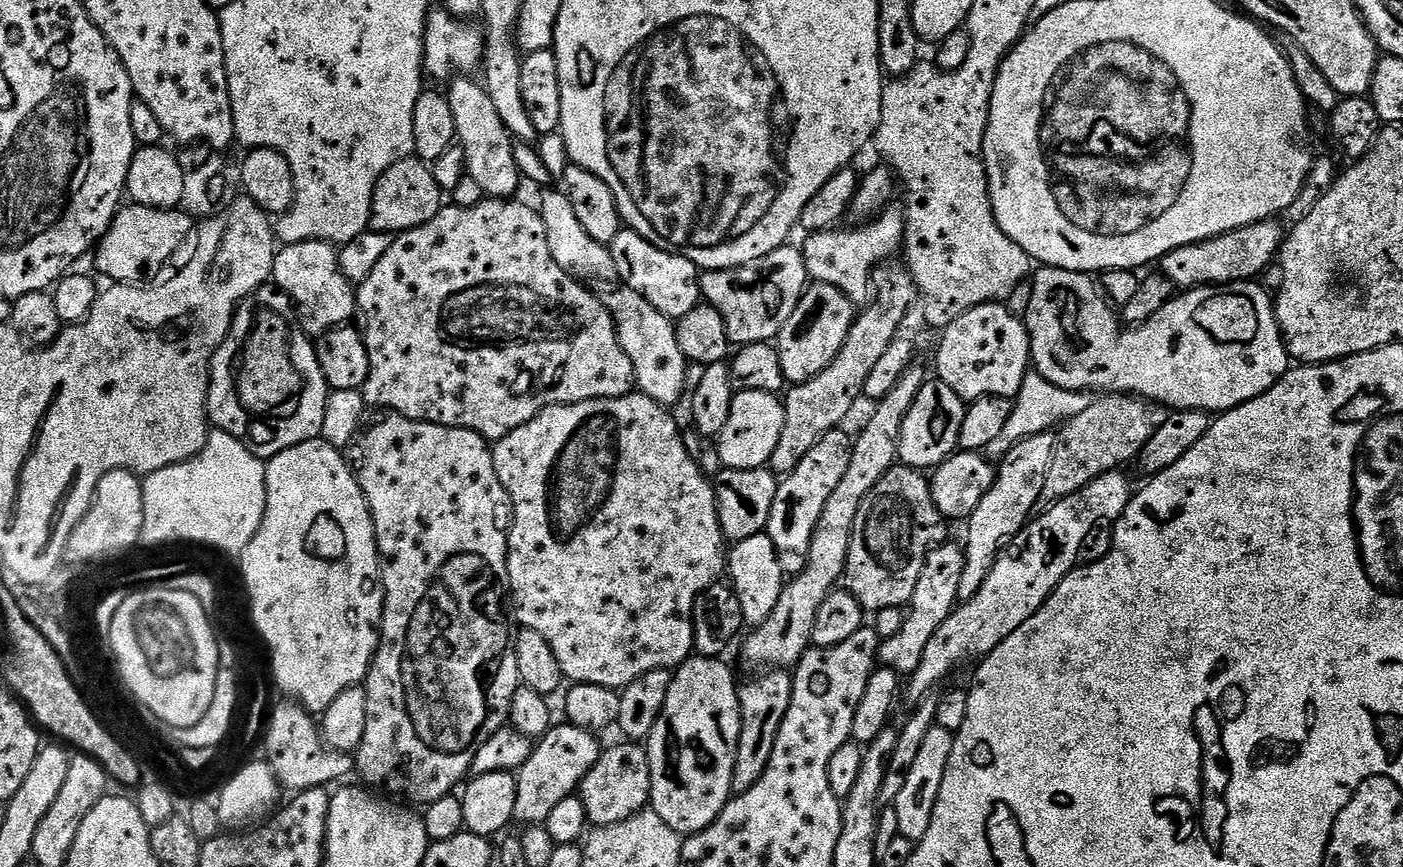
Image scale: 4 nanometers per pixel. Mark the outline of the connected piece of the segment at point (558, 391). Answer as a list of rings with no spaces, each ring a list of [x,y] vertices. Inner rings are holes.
[[[486,198],[478,206],[470,206],[469,208],[441,207],[440,213],[434,218],[430,218],[430,222],[426,222],[422,227],[412,228],[408,232],[399,233],[396,241],[390,246],[390,250],[382,256],[377,265],[374,266],[373,272],[359,285],[356,293],[356,311],[358,313],[358,321],[360,320],[361,324],[359,324],[359,327],[362,329],[364,345],[370,358],[370,374],[362,389],[365,405],[371,406],[376,410],[401,412],[404,416],[409,416],[411,420],[424,420],[427,424],[441,424],[447,428],[465,428],[471,432],[476,432],[489,442],[495,442],[501,440],[506,434],[510,434],[518,426],[528,424],[543,408],[549,408],[555,404],[577,404],[587,400],[609,400],[610,398],[629,395],[633,391],[636,382],[634,366],[630,362],[630,358],[626,358],[626,350],[622,350],[620,339],[616,333],[616,324],[608,313],[608,308],[605,306],[603,299],[599,295],[596,297],[594,293],[587,292],[584,289],[587,287],[581,281],[577,280],[576,277],[569,274],[566,270],[562,270],[562,266],[558,266],[558,262],[554,262],[554,254],[550,254],[550,242],[546,242],[546,226],[542,222],[539,211],[533,205],[531,208],[530,205],[519,204],[518,201],[519,199],[516,198],[507,200]]]

